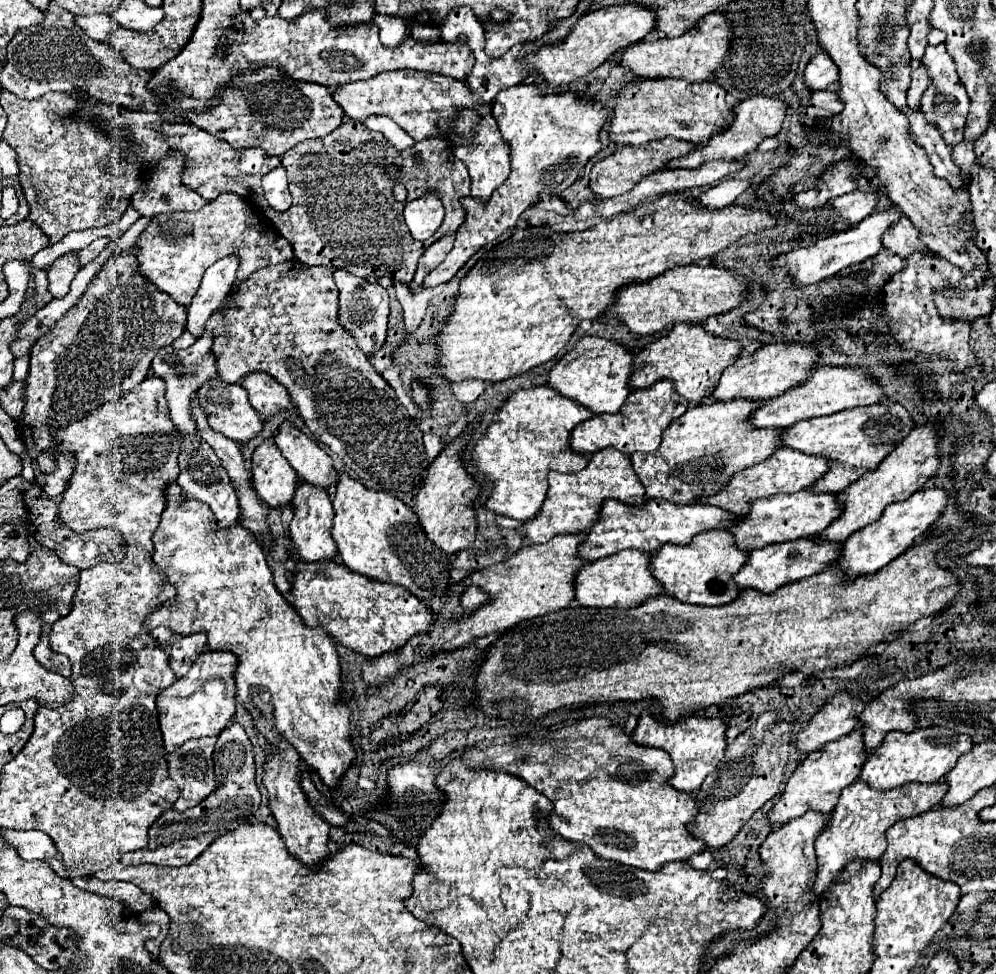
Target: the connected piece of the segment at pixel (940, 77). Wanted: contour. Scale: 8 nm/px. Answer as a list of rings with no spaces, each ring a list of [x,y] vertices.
[[[939,44],[939,46],[927,46],[925,50],[925,56],[923,60],[933,76],[933,86],[929,86],[923,94],[923,100],[921,100],[921,112],[925,114],[925,118],[935,124],[943,136],[943,140],[949,144],[949,146],[955,146],[963,140],[963,128],[965,128],[965,118],[969,114],[969,96],[963,88],[963,84],[959,82],[959,76],[957,76],[957,70],[955,70],[955,64],[953,64],[953,58],[947,54],[945,50],[945,44]]]

